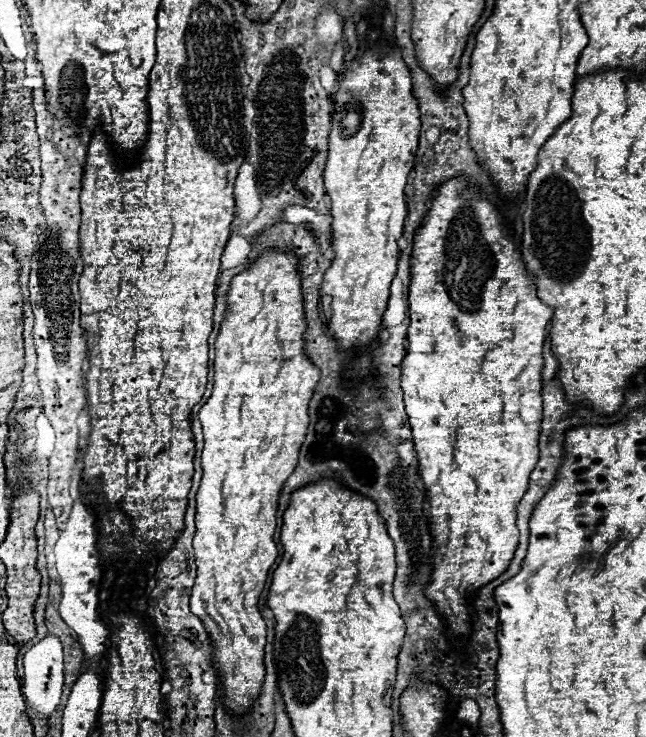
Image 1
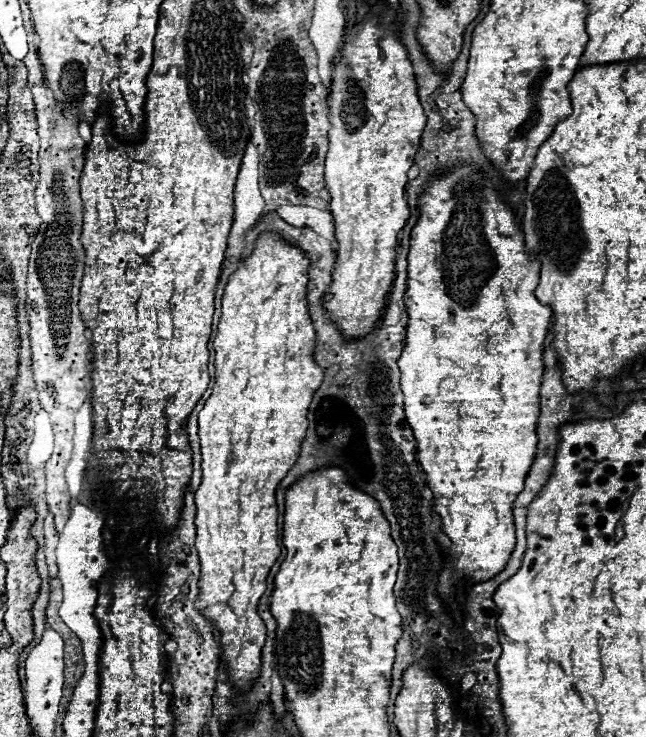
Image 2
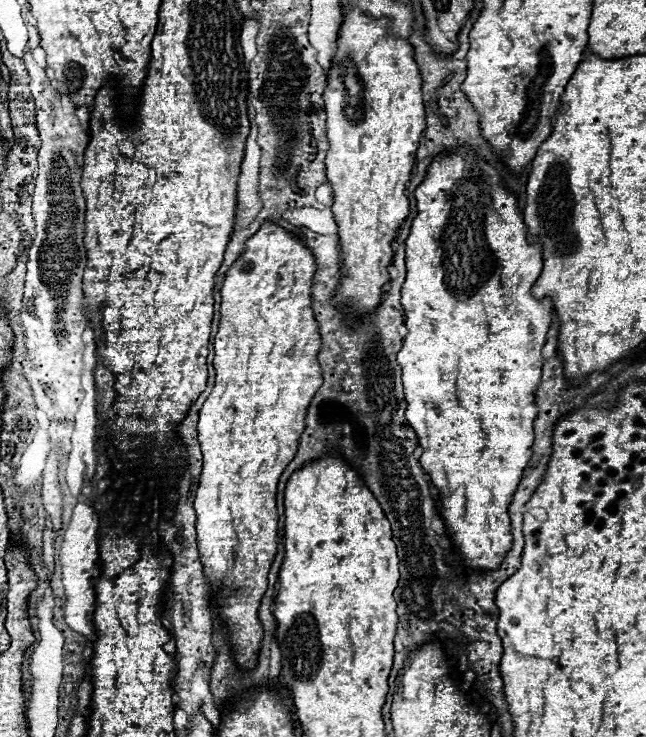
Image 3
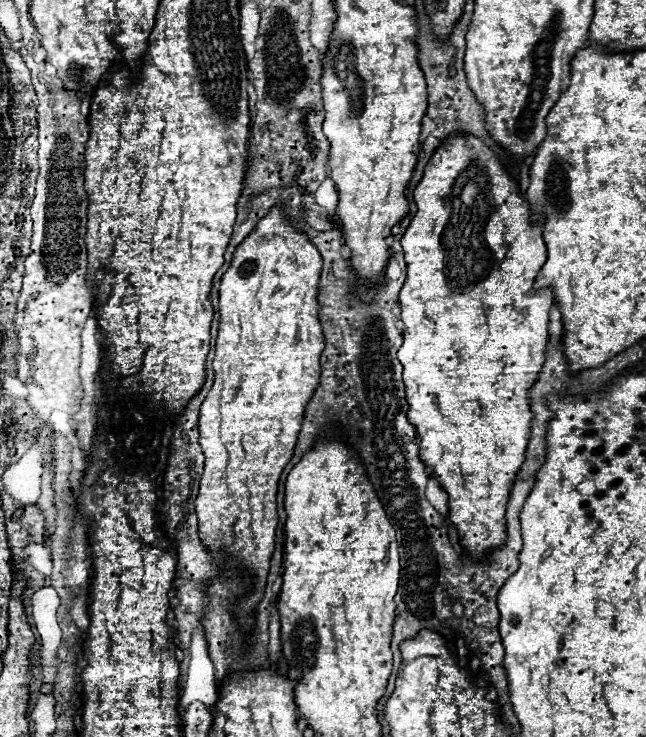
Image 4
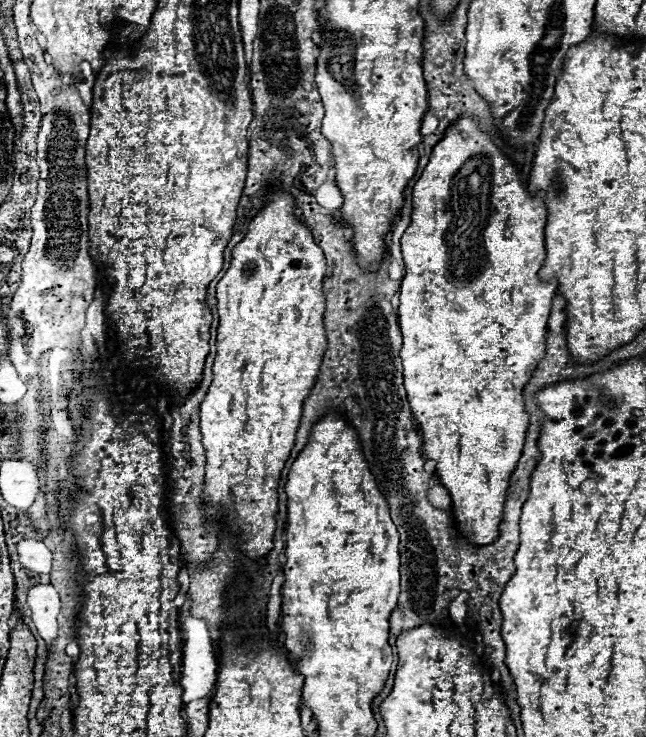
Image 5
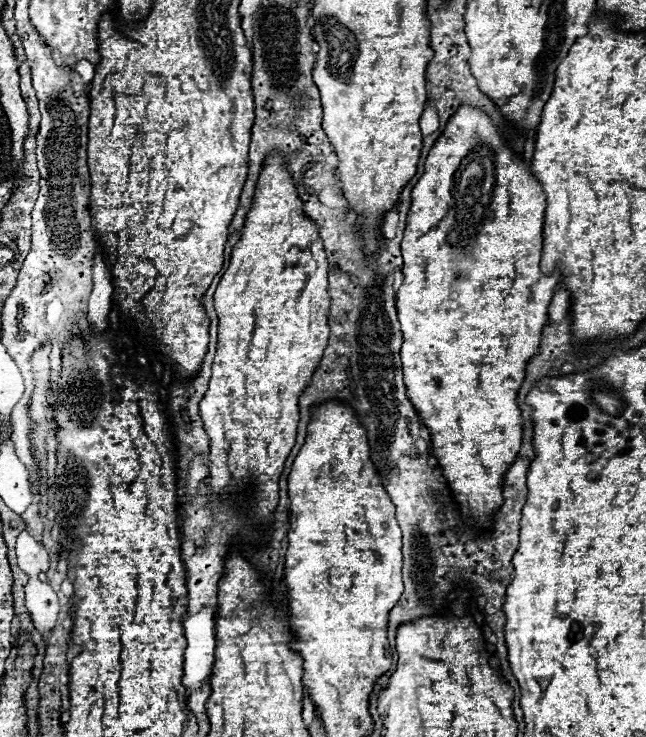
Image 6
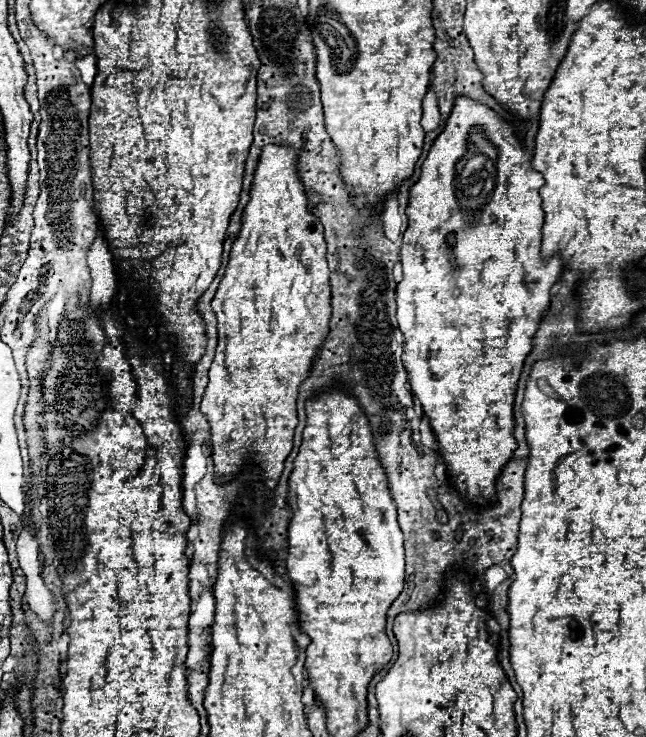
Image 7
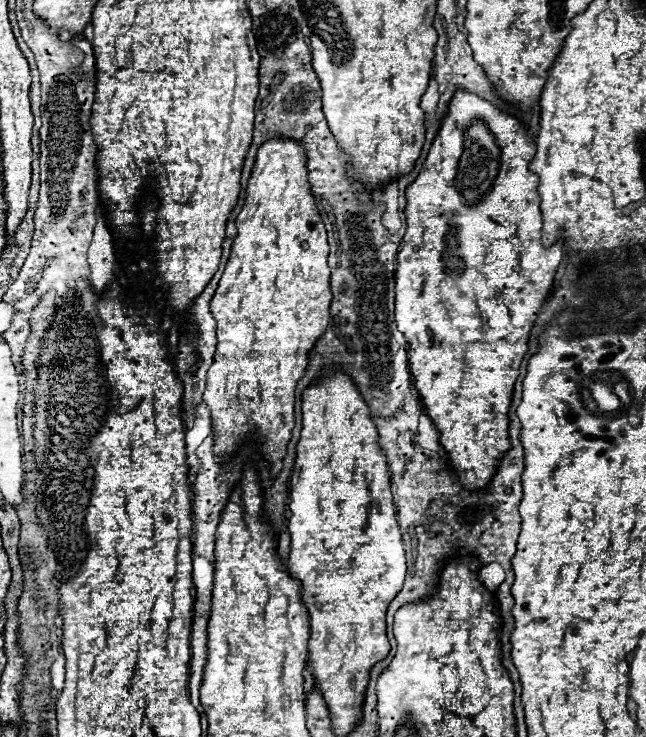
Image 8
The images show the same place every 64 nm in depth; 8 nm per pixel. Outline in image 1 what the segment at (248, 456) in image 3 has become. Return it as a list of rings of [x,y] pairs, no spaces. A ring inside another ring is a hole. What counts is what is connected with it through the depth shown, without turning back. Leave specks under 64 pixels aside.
[[[272,248],[232,278],[226,294],[226,314],[214,342],[214,390],[200,408],[204,476],[196,494],[194,552],[198,576],[192,588],[190,608],[204,622],[212,638],[212,664],[224,686],[222,704],[232,714],[244,714],[262,690],[266,674],[266,622],[258,612],[258,598],[266,586],[268,570],[278,558],[278,546],[274,542],[278,496],[284,480],[296,468],[298,452],[308,428],[308,404],[320,380],[320,370],[304,356],[306,316],[298,260],[300,258],[292,252]]]

